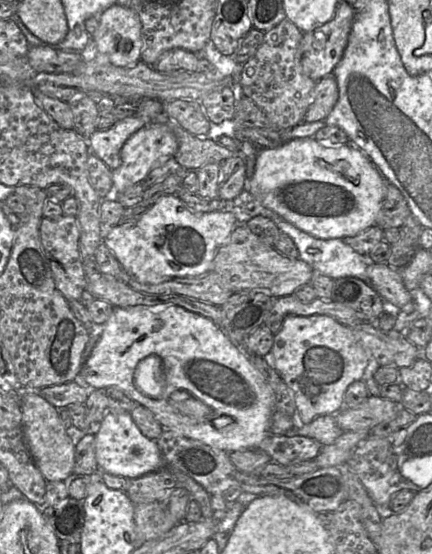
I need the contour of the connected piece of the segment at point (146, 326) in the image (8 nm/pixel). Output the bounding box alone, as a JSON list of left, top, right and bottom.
[75,305,275,453]

